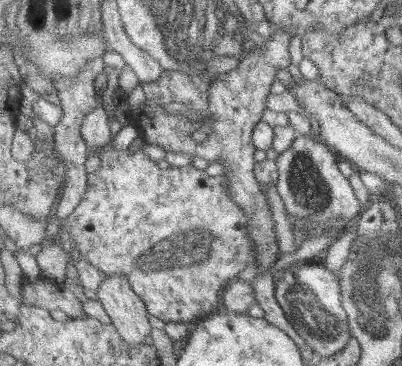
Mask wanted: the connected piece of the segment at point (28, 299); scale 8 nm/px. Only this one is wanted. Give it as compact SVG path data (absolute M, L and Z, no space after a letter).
M37 278L37 281L22 283L23 300L22 304L36 305L44 310L61 310L66 314L69 320L88 318L82 310L81 302L67 288L56 284L56 289L45 288L43 281Z

